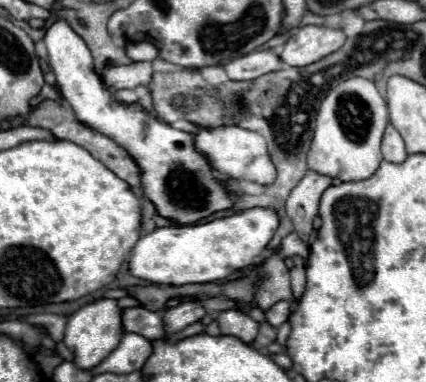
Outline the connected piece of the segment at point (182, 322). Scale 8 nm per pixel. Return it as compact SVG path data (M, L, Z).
M196 300L184 302L184 304L180 304L176 308L170 308L170 310L164 310L166 334L180 332L180 330L184 330L190 324L200 322L204 316L206 316L206 308L200 302L196 302Z

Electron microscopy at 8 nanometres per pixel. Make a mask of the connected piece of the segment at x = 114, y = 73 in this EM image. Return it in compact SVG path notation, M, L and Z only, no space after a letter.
M132 62L128 66L110 66L104 70L102 80L108 90L146 86L152 78L152 62Z

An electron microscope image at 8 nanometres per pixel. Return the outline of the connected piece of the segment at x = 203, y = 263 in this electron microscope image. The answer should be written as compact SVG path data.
M248 208L232 216L196 222L188 226L166 226L142 236L132 248L130 274L152 284L208 284L226 280L252 266L278 228L278 214L272 208Z

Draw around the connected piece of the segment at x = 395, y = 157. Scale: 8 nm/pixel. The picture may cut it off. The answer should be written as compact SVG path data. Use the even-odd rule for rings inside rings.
M388 126L386 132L384 132L384 142L382 142L382 156L384 160L388 162L404 162L408 158L408 152L406 152L406 144L402 140L402 136L398 134L398 130L394 126Z

